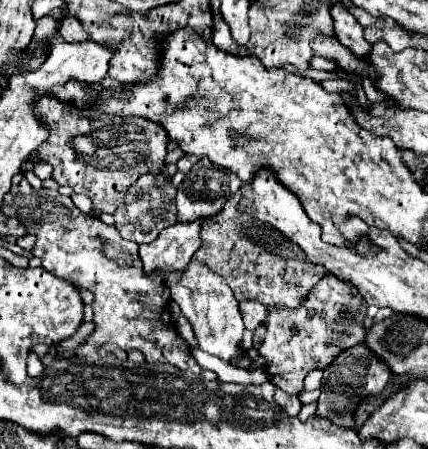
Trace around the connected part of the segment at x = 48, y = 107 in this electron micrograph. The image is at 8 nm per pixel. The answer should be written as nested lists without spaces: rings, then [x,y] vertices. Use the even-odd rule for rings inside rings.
[[[39,97],[35,111],[41,123],[47,123],[49,137],[33,155],[29,155],[29,159],[49,163],[53,167],[51,177],[59,185],[69,185],[75,193],[87,195],[93,205],[91,217],[113,213],[123,201],[127,187],[135,183],[139,175],[157,173],[161,169],[165,169],[165,175],[177,171],[175,165],[165,165],[169,139],[165,139],[165,131],[161,131],[157,123],[133,117],[109,119],[109,115],[97,119],[79,117],[75,107],[63,105],[53,97]],[[71,113],[75,113],[75,119],[71,119]]]

